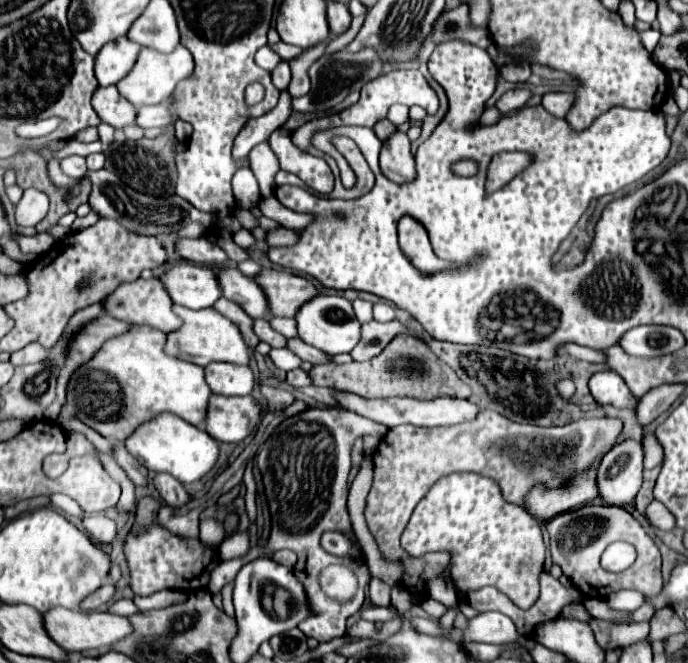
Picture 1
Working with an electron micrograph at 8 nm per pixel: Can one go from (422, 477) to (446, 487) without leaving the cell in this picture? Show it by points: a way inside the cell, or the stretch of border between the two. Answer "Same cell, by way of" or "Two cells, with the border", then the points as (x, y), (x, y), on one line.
Two cells, with the border (405, 529), (416, 505), (424, 498), (429, 488), (438, 479), (450, 473), (481, 473), (496, 481), (500, 486), (501, 492)

